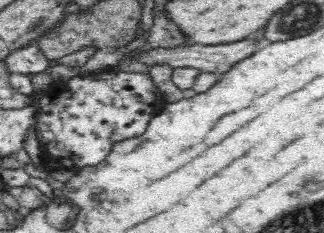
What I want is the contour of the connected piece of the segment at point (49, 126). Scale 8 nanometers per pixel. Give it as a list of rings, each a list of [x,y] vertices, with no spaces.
[[[117,66],[107,67],[91,75],[77,75],[67,81],[53,81],[47,89],[41,91],[35,103],[39,117],[33,130],[45,157],[44,169],[47,171],[65,169],[76,173],[87,167],[103,164],[115,143],[143,135],[147,131],[151,118],[163,111],[166,104],[164,95],[153,83],[149,73],[126,73],[118,70]]]

